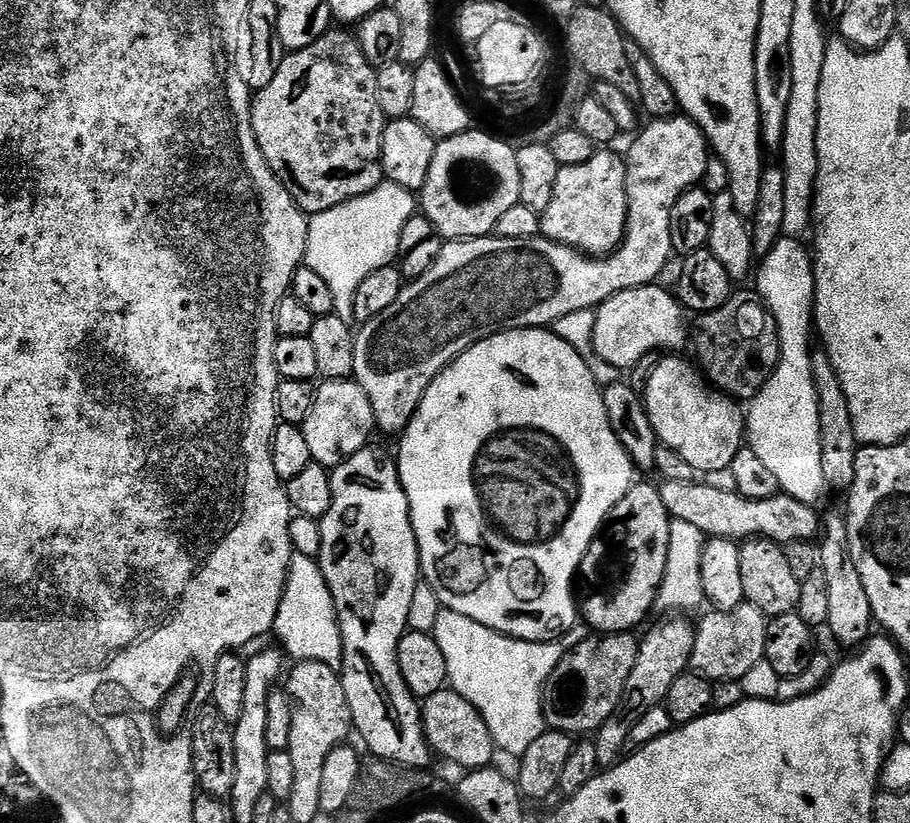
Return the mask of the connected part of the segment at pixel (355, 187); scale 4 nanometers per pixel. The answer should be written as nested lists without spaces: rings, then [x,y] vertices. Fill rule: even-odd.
[[[330,30],[326,34],[322,34],[322,38],[318,38],[318,42],[314,42],[302,50],[288,52],[287,55],[281,59],[274,78],[270,78],[270,82],[266,82],[266,86],[259,89],[252,97],[254,138],[266,158],[270,170],[274,170],[274,174],[280,179],[282,186],[286,186],[286,190],[290,190],[294,202],[306,214],[334,210],[334,206],[342,206],[342,202],[350,202],[362,194],[370,194],[370,190],[374,190],[379,184],[385,183],[386,180],[384,167],[382,166],[382,138],[384,137],[386,117],[382,110],[382,105],[378,102],[378,78],[376,77],[376,69],[373,68],[372,63],[368,61],[366,54],[362,54],[362,46],[351,31],[336,31],[337,30]]]

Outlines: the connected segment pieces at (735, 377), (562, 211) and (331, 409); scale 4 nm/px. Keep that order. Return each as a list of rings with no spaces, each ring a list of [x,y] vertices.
[[[755,290],[733,291],[726,306],[699,313],[695,320],[690,332],[690,344],[696,347],[695,363],[702,369],[703,375],[713,388],[737,401],[751,401],[760,393],[762,386],[766,386],[780,361],[778,326],[761,300],[760,293]]]
[[[598,150],[582,166],[560,167],[550,206],[540,213],[540,235],[597,258],[610,255],[623,244],[628,225],[626,160],[612,151],[616,150]]]
[[[355,380],[323,381],[316,391],[312,410],[302,429],[313,461],[326,469],[333,469],[358,450],[369,445],[372,432],[376,430],[374,410],[366,392]]]

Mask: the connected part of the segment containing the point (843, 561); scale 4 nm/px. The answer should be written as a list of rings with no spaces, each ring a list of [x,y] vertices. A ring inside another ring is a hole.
[[[832,512],[822,520],[822,539],[819,541],[820,569],[826,574],[826,586],[830,599],[830,614],[828,615],[827,631],[832,631],[832,636],[840,644],[845,644],[848,650],[861,647],[873,635],[874,621],[870,610],[870,598],[866,598],[866,589],[862,587],[862,577],[858,574],[858,566],[854,566],[852,556],[848,552],[848,522],[843,515]]]

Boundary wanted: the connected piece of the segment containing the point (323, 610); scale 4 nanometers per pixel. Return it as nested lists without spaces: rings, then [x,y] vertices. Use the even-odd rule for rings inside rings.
[[[293,551],[288,581],[278,606],[274,636],[280,639],[279,647],[291,659],[293,656],[293,661],[314,660],[337,670],[344,667],[344,647],[336,603],[319,563],[305,554]]]

